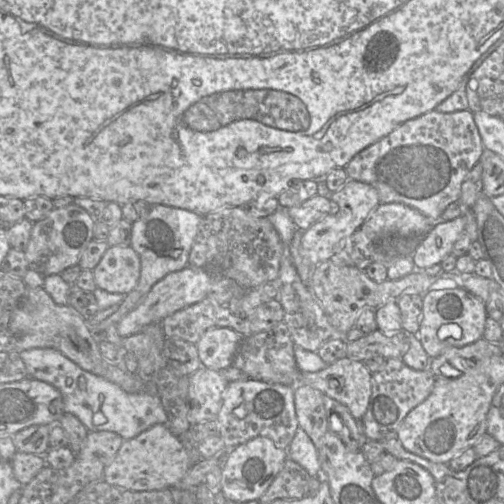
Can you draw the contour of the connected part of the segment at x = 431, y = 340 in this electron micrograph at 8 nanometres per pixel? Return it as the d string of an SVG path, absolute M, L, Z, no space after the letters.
M462 288L427 291L417 337L430 358L439 356L452 347L463 347L483 338L488 315L485 303Z

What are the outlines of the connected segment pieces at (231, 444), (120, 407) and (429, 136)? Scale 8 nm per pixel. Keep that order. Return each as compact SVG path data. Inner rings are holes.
M252 379L229 382L216 421L225 448L232 449L252 438L262 436L270 438L277 448L287 449L299 427L294 387Z
M32 348L28 350L24 350L19 353L20 357L26 367L28 377L40 380L46 383L51 384L56 389L58 389L62 395L63 398L63 404L64 404L64 412L70 413L75 415L82 423L83 425L88 429L88 431L112 431L120 435L124 440L131 439L139 435L141 432L147 430L151 426L155 424L166 424L167 422L167 415L165 412L165 409L161 403L161 400L159 396L157 395L157 389L154 386L154 380L152 381L152 386L150 390L146 390L141 393L127 393L125 392L120 386L117 384L110 382L100 376L94 375L86 370L83 370L81 367L79 367L77 364L75 364L73 361L68 359L66 356L64 356L59 351L53 349L53 348Z
M468 109L451 113L432 110L404 121L366 146L354 155L344 168L349 179L373 186L378 192L380 203L403 203L420 211L430 220L439 221L448 205L459 202L462 183L483 152L484 146L473 112Z

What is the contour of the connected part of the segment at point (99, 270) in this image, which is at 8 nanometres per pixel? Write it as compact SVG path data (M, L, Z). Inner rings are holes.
M130 245L108 246L92 273L97 288L127 295L136 287L140 269L140 257Z

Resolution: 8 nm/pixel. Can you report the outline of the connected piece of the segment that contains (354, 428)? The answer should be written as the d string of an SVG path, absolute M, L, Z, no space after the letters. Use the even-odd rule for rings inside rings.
M326 395L323 396L323 403L328 431L339 437L350 450L360 450L362 443L366 440L361 422L351 415L345 405Z

